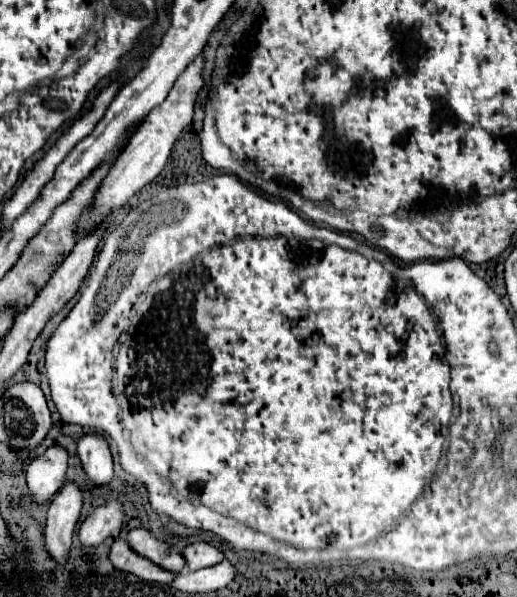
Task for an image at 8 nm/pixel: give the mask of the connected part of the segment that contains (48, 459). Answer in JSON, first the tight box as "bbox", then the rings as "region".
{"bbox":[27,445,67,503],"region":[[[53,445],[27,465],[27,487],[33,501],[45,503],[61,489],[67,473],[67,461],[67,449]]]}

